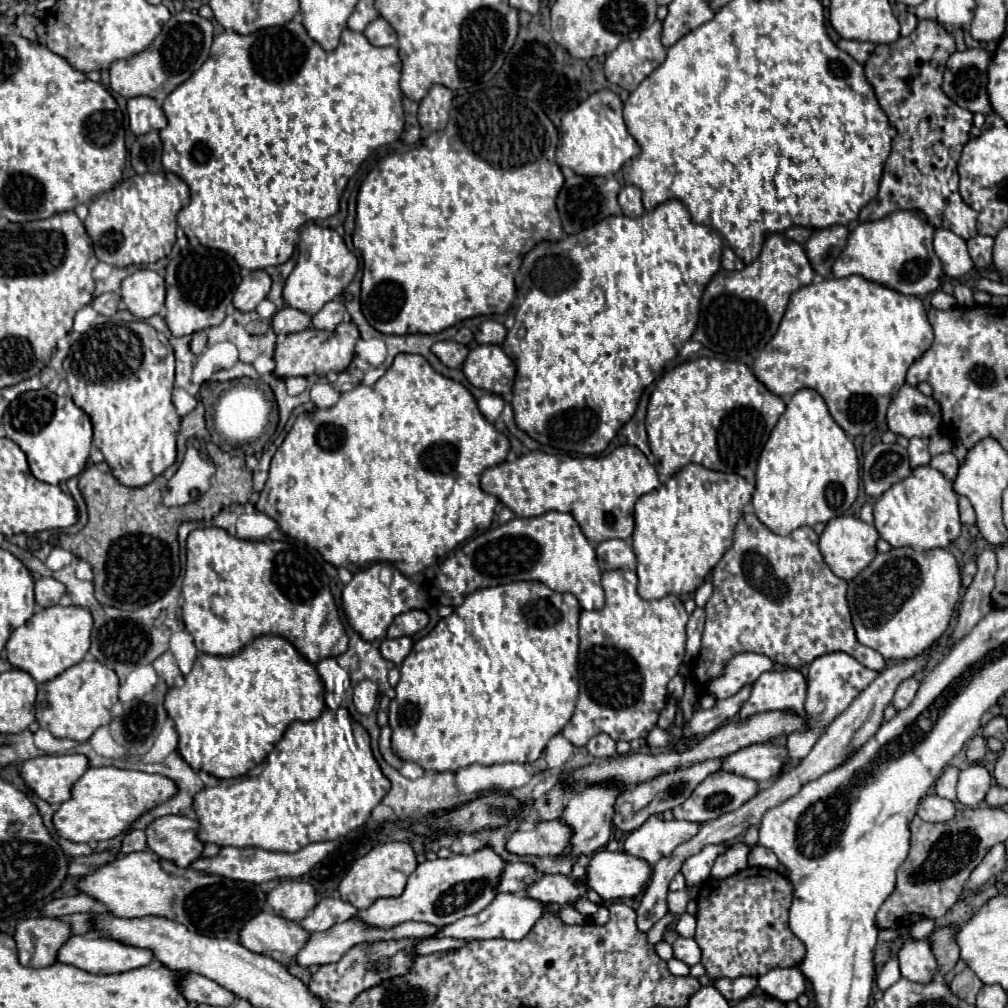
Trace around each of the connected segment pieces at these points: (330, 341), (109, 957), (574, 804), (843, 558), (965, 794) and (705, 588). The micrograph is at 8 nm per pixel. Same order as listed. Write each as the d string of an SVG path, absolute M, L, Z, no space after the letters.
M353 322L339 324L333 332L307 328L303 332L289 334L281 344L275 346L275 376L325 376L327 372L343 372L355 354L355 342L359 340L359 330Z
M71 936L57 952L57 960L91 974L119 974L153 962L153 954L109 938Z
M595 784L591 788L583 788L581 792L573 792L563 810L561 822L571 828L571 844L563 852L563 856L591 856L597 850L605 848L611 836L611 818L613 818L613 802L621 790L613 784Z
M837 516L825 524L825 530L819 536L819 550L835 576L843 580L851 580L863 568L867 568L867 564L875 558L877 540L879 540L879 534L873 524L865 524L855 516Z
M973 764L967 770L959 772L957 800L969 808L977 807L985 800L989 786L991 786L989 772L983 766Z
M705 580L703 586L695 592L695 602L699 608L703 608L707 604L707 600L711 598L711 592L713 592L713 584L711 584L711 580Z

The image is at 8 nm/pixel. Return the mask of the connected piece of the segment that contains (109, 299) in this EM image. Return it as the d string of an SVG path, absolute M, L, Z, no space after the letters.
M107 292L107 294L101 294L97 296L93 302L91 302L91 308L103 316L113 316L117 312L117 306L121 302L121 294L119 292Z

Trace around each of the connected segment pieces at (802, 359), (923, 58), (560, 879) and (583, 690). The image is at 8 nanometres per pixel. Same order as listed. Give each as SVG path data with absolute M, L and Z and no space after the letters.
M847 276L839 280L825 278L791 294L779 330L755 358L753 372L755 378L777 396L793 396L801 388L817 390L833 420L847 436L865 436L885 422L887 406L905 384L909 366L931 346L931 342L933 328L919 298L903 296L861 276Z
M921 20L917 28L907 36L899 38L891 44L879 44L875 52L869 56L865 64L865 76L869 84L875 90L875 96L885 110L889 124L897 130L897 136L893 138L893 150L885 162L883 176L879 182L879 194L861 210L859 222L871 222L879 220L895 210L921 210L927 216L927 222L935 228L947 228L957 232L963 240L977 236L975 230L975 210L971 210L963 198L959 196L957 184L957 162L961 156L961 148L969 140L969 130L973 126L973 114L965 108L959 108L955 102L951 102L945 92L941 90L943 82L943 70L947 58L955 52L955 40L947 30L937 24L935 20Z
M543 876L525 890L525 896L531 896L541 904L561 904L561 906L571 904L577 898L589 898L599 906L605 902L601 896L589 890L585 878L581 878L579 884L573 884L569 876Z
M613 570L613 572L603 572L601 576L601 586L605 590L605 606L601 610L582 610L581 622L579 622L579 700L577 708L573 712L573 718L567 722L567 726L561 730L561 734L573 744L573 746L585 746L591 736L597 736L601 732L609 734L613 740L625 740L631 742L635 738L647 738L647 734L657 726L659 712L665 708L667 702L667 682L679 672L679 666L683 664L685 656L685 626L689 620L689 614L683 608L683 602L679 596L665 596L661 600L643 600L637 592L638 578L633 570Z

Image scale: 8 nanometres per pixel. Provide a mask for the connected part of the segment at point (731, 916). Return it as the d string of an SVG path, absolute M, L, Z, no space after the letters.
M745 868L723 878L697 902L695 942L701 948L701 964L709 978L761 976L771 968L799 966L805 944L789 928L791 882L769 868Z

